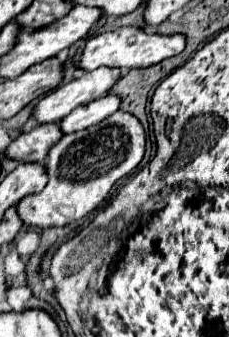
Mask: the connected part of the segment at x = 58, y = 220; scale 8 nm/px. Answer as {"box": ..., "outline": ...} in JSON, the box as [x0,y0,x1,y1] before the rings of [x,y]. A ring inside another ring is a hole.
{"box":[17,111,145,227],"outline":[[[115,111],[105,121],[63,135],[57,145],[51,147],[47,159],[49,183],[41,193],[27,195],[19,201],[17,211],[25,225],[33,227],[63,227],[75,219],[93,211],[109,193],[109,189],[131,169],[135,169],[145,153],[145,131],[139,119],[125,111]]]}

